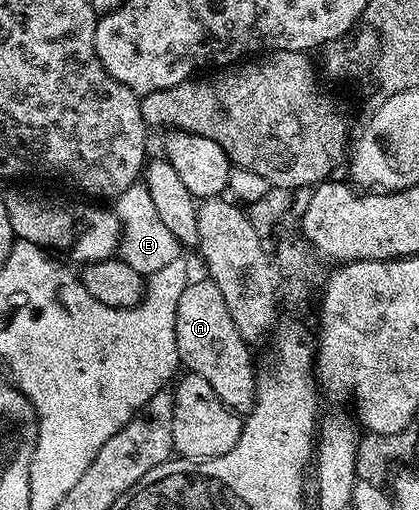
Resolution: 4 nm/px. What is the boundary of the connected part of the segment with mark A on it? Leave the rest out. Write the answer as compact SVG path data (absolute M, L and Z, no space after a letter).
M194 278L187 289L183 289L179 309L175 309L175 345L179 349L181 367L188 374L203 377L225 407L238 413L251 410L257 401L255 363L253 367L253 355L249 352L252 350L239 329L235 329L223 293L219 293L219 285L215 285L212 279Z

